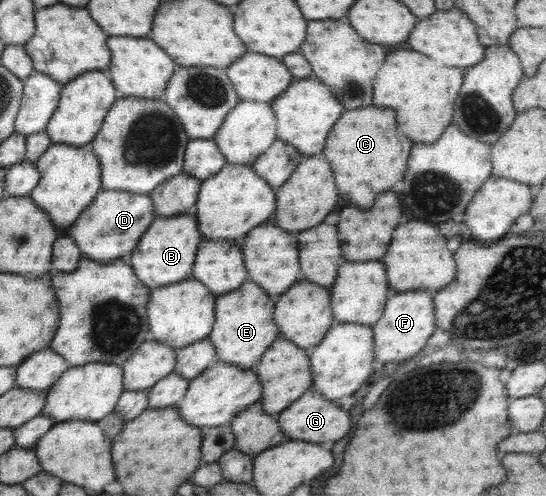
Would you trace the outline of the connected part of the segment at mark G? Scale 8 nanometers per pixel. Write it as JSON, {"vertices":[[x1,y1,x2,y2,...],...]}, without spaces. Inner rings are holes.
{"vertices":[[311,387,301,397,292,402,278,417,279,425,284,435,290,440,300,440,310,443,326,443,326,441,338,441,350,431,350,415,342,411,336,403,325,399,323,395]]}

